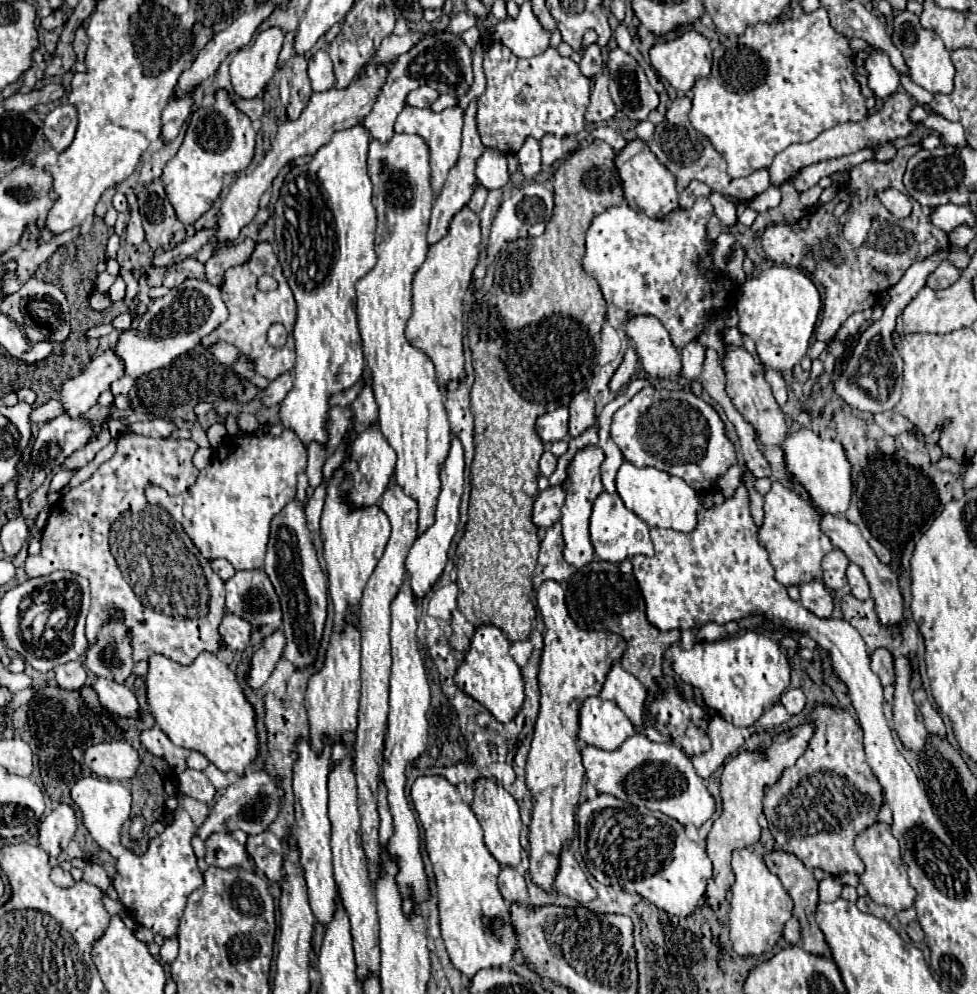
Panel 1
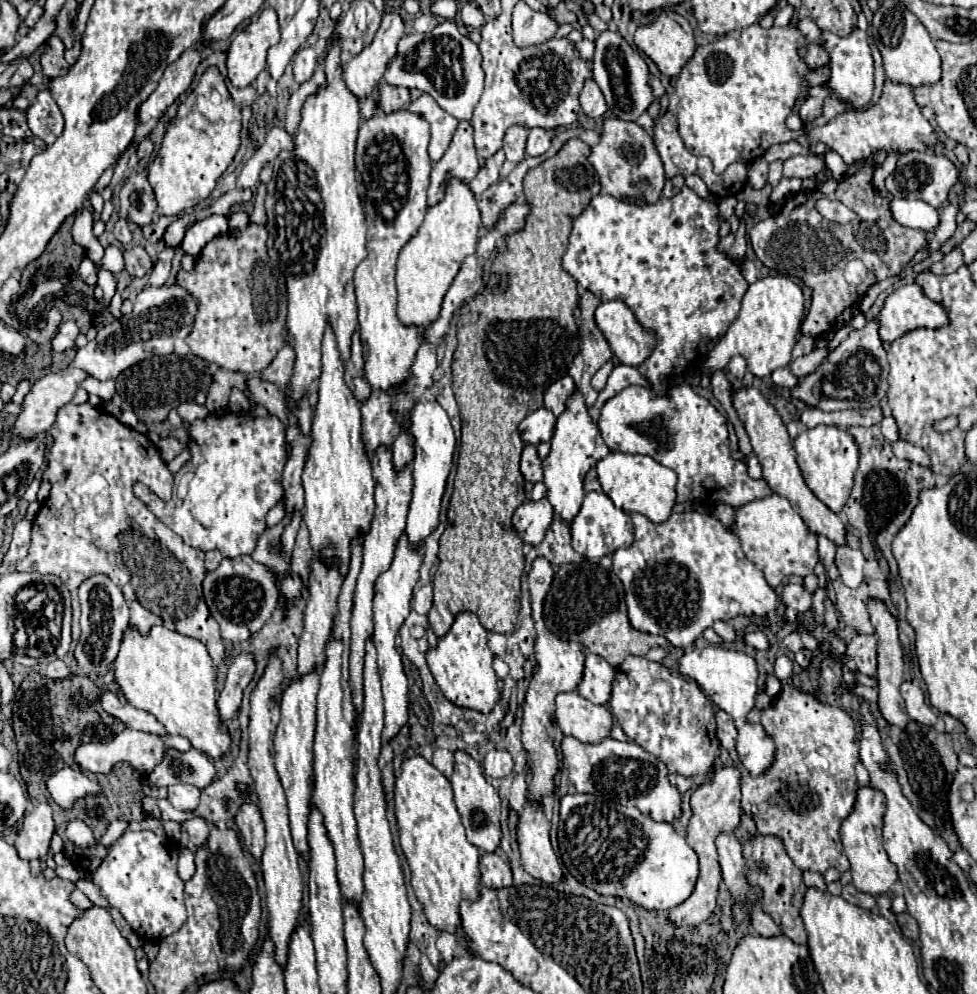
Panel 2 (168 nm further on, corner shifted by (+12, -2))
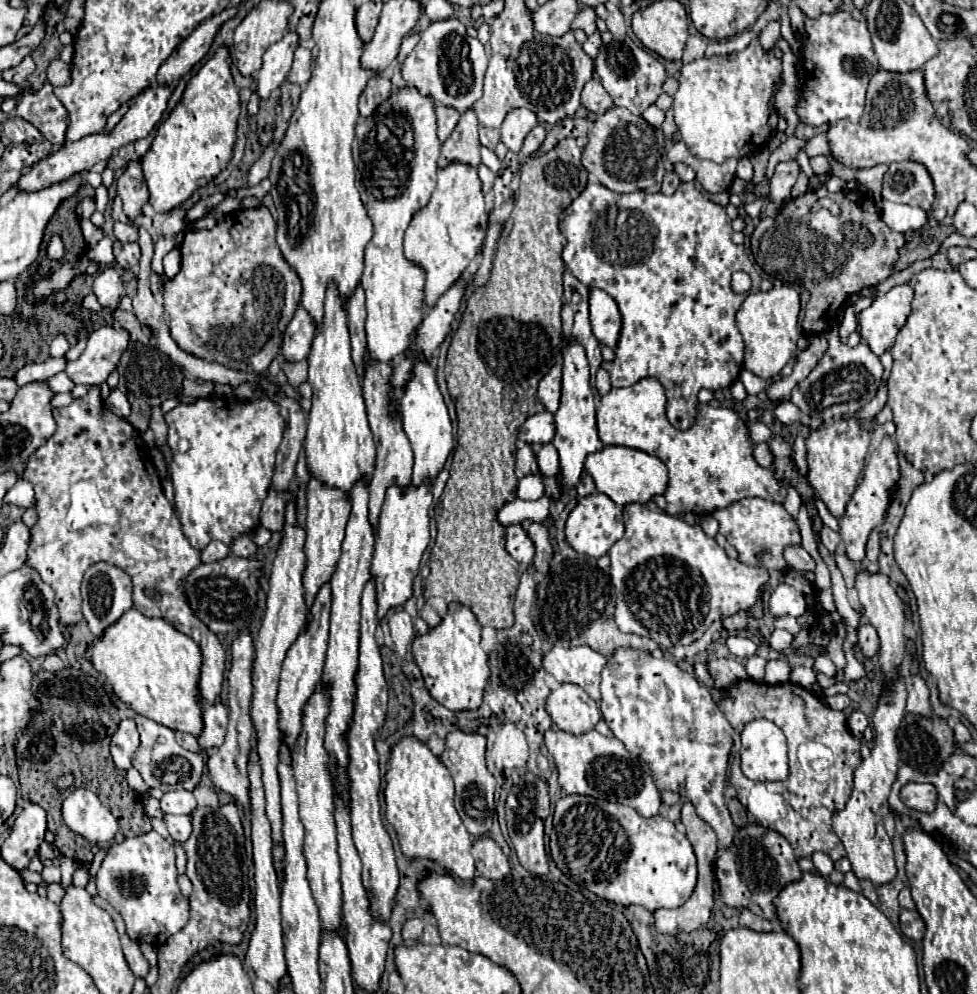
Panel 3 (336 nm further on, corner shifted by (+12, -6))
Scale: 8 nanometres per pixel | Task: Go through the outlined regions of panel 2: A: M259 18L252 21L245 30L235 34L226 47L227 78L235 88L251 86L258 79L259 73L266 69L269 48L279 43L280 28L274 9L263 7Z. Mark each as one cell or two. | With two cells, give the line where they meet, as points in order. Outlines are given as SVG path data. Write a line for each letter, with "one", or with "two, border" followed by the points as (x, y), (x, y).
A: one

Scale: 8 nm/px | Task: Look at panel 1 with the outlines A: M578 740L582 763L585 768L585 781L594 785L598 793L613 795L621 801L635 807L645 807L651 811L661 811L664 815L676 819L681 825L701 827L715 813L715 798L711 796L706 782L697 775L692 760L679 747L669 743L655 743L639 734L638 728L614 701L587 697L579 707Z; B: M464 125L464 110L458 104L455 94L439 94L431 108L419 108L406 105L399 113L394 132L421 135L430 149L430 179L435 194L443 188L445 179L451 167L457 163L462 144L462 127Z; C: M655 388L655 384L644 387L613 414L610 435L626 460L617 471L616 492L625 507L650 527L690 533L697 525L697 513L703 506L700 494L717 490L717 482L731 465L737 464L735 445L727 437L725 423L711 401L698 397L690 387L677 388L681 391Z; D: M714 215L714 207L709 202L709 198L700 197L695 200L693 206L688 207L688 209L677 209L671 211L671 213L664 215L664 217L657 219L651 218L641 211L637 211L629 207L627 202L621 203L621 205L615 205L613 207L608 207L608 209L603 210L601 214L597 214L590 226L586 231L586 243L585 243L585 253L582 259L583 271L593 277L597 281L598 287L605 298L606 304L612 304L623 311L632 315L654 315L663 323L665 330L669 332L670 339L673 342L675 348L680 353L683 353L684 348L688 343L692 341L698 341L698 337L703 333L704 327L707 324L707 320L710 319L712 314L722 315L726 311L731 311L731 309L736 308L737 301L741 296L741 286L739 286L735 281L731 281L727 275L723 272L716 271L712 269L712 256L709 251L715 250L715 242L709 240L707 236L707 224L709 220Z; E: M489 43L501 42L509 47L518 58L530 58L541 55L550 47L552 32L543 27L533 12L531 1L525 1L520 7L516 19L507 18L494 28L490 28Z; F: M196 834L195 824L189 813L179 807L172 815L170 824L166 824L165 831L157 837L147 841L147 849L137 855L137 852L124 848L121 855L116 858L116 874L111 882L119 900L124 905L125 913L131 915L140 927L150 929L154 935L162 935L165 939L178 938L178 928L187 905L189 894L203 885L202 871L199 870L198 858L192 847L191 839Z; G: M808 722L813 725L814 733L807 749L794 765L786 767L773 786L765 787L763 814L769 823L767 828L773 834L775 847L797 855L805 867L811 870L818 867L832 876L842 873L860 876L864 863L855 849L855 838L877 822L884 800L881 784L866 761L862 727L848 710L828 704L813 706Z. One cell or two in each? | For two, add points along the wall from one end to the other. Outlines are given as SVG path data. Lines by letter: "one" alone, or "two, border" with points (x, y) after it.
A: two, border (637, 732), (631, 734), (612, 750), (605, 750), (592, 744), (583, 744)
B: two, border (457, 104), (438, 111), (430, 108)
C: two, border (626, 460), (637, 466), (650, 465), (665, 470), (670, 474), (680, 476), (699, 494)
D: one
E: one
F: one
G: one

